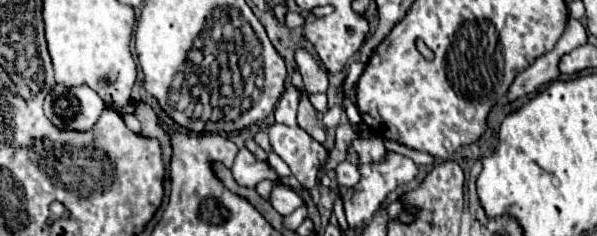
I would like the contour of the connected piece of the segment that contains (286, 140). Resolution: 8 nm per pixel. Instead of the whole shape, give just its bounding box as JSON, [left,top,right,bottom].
[269,123,329,191]

